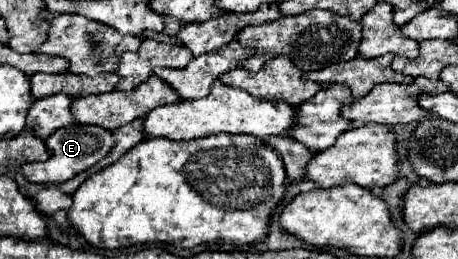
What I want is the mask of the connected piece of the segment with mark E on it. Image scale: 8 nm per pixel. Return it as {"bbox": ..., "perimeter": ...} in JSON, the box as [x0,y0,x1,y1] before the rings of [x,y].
{"bbox":[21,124,113,184],"perimeter":[[[69,124],[65,128],[55,130],[47,140],[47,152],[49,158],[45,162],[27,162],[21,164],[21,174],[35,184],[61,184],[69,178],[73,178],[75,174],[91,168],[93,164],[97,164],[101,158],[105,158],[111,148],[113,148],[113,136],[109,130],[99,128],[99,126],[85,126],[85,124]]]}

